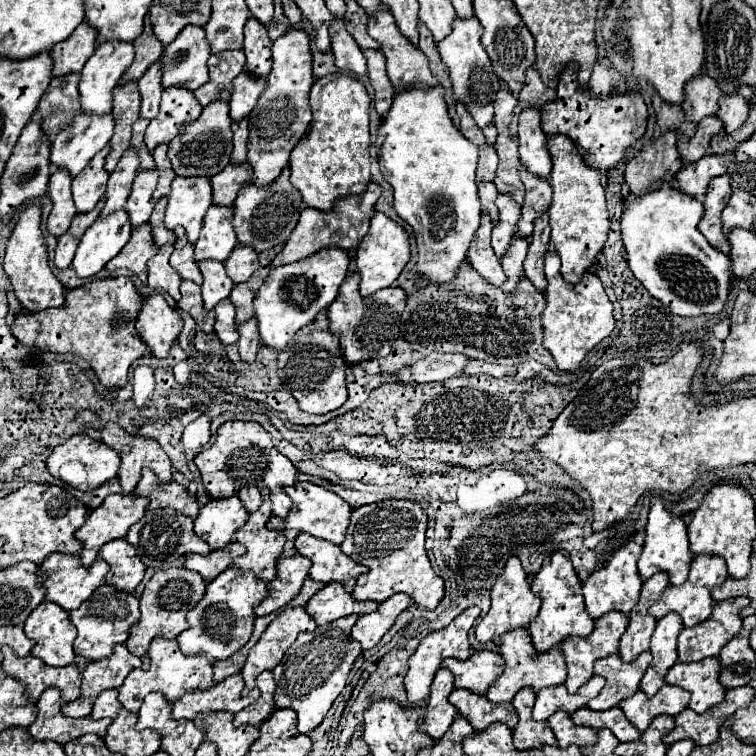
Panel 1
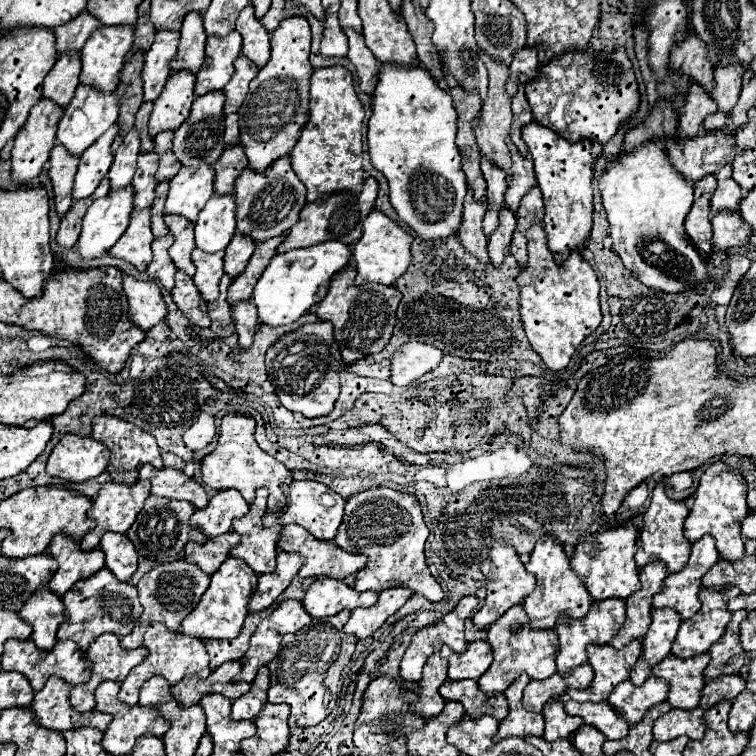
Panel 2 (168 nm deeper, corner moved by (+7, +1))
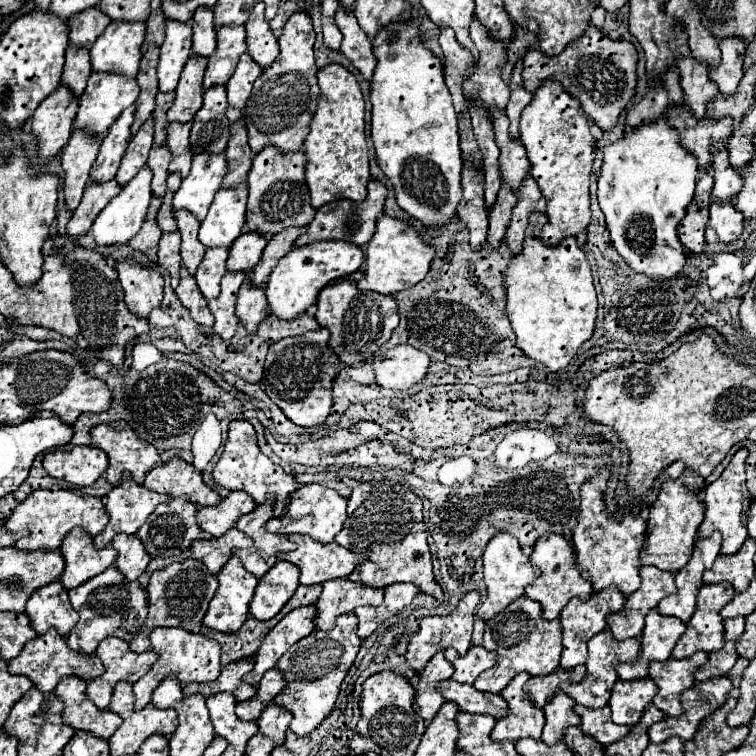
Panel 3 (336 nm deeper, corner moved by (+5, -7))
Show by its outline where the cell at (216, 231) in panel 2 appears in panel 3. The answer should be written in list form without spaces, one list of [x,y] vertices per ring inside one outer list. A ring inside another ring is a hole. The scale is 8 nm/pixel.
[[[242,182],[234,188],[220,188],[214,202],[200,226],[198,240],[206,248],[230,246],[240,234],[246,222],[248,184]]]

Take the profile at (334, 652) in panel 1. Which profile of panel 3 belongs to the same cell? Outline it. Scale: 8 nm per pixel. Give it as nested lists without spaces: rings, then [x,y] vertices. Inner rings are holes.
[[[342,614],[338,616],[336,626],[330,632],[314,630],[310,636],[296,642],[278,660],[278,668],[284,672],[288,686],[274,698],[274,702],[292,712],[290,730],[294,730],[298,736],[310,734],[332,712],[340,692],[340,684],[360,650],[360,638],[356,636],[356,626],[358,618],[354,614]]]

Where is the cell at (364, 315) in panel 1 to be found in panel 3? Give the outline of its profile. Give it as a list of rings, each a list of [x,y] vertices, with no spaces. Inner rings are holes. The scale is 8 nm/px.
[[[340,280],[328,284],[318,294],[316,308],[318,324],[330,330],[330,348],[346,366],[374,356],[374,352],[390,338],[392,330],[398,326],[396,300],[390,296],[382,296],[378,292],[362,292],[358,290],[354,280]]]

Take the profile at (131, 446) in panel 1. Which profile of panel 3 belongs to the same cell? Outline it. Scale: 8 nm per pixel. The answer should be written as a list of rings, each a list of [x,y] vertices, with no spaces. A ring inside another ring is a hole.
[[[120,420],[120,422],[108,422],[108,424],[98,424],[98,426],[92,428],[90,434],[92,434],[92,444],[98,446],[100,450],[104,450],[104,452],[108,454],[106,480],[108,480],[112,486],[118,486],[118,482],[122,480],[122,472],[124,472],[124,470],[128,470],[128,472],[132,474],[132,478],[142,484],[146,472],[150,472],[154,466],[160,464],[158,450],[156,450],[152,444],[140,440],[140,438],[134,434],[134,430],[132,430],[124,420]]]

